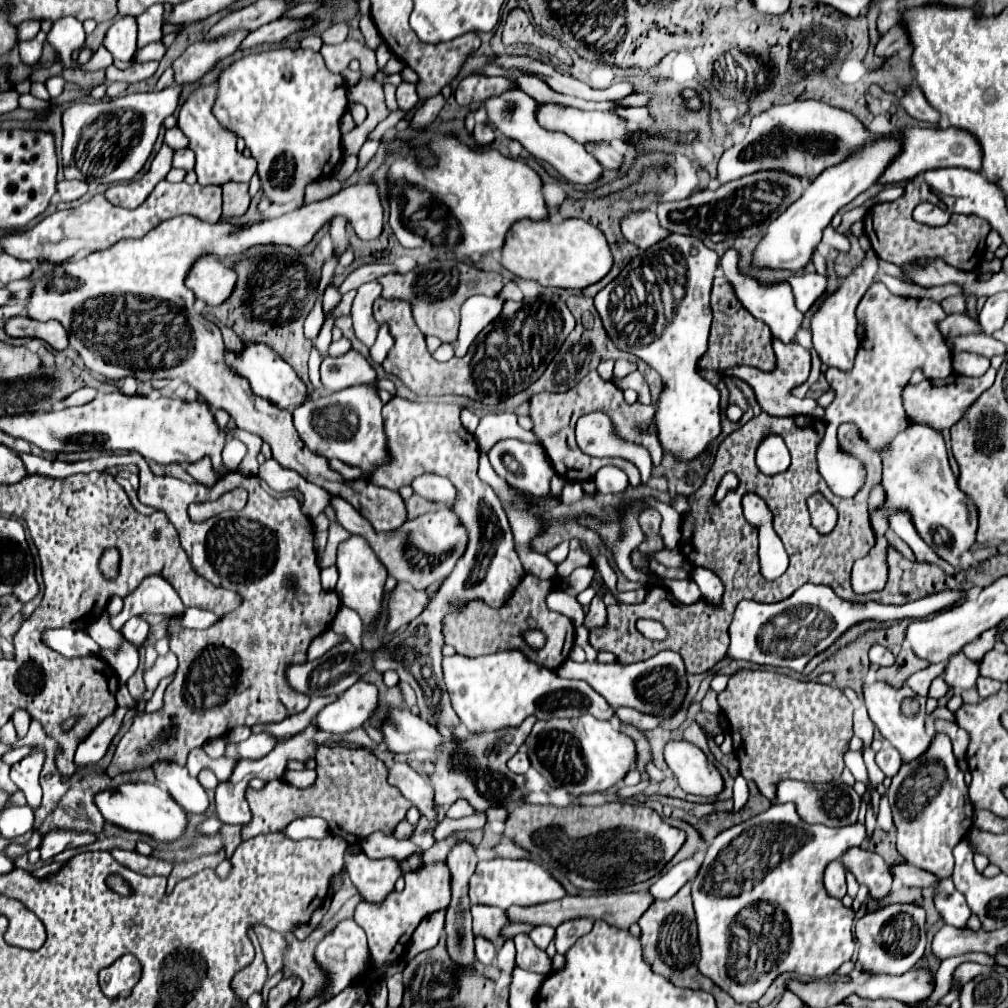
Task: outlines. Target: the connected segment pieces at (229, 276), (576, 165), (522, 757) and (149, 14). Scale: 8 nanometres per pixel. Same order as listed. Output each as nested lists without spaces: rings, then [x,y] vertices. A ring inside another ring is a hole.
[[[215,257],[199,259],[187,275],[185,285],[207,305],[221,305],[231,297],[237,273]]]
[[[515,89],[515,91],[503,93],[499,97],[487,99],[485,101],[485,109],[487,109],[489,121],[497,127],[497,131],[501,131],[503,135],[519,141],[533,157],[553,165],[567,181],[577,183],[577,185],[591,185],[591,183],[601,181],[603,167],[599,165],[599,161],[581,143],[577,143],[569,135],[555,133],[555,131],[545,131],[543,127],[539,127],[539,123],[535,121],[537,101],[531,99],[529,95],[525,95],[523,91]],[[509,105],[513,105],[513,109],[509,109]]]
[[[519,751],[519,753],[515,753],[511,759],[509,759],[509,769],[513,771],[513,773],[527,773],[527,769],[529,769],[529,757],[527,757],[527,753],[525,751]]]
[[[151,5],[143,15],[137,17],[139,25],[139,37],[137,37],[137,47],[143,49],[147,43],[163,39],[161,31],[161,17],[163,17],[163,5]]]

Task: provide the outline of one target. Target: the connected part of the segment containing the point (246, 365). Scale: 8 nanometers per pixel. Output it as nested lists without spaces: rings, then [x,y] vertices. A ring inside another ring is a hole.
[[[263,343],[245,345],[245,349],[237,355],[237,359],[235,359],[235,363],[231,363],[231,367],[237,375],[249,379],[255,395],[259,395],[261,399],[267,399],[269,403],[275,403],[275,407],[279,407],[279,409],[293,411],[295,407],[299,407],[299,403],[307,401],[307,387],[297,377],[293,367],[289,363],[285,363],[271,347],[267,347]]]

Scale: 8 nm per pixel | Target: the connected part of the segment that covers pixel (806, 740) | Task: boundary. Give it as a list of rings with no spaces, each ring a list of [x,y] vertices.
[[[739,671],[729,679],[729,685],[719,693],[719,705],[729,721],[733,747],[741,763],[741,775],[747,781],[755,781],[759,791],[775,799],[775,787],[783,779],[829,783],[841,777],[843,755],[849,739],[853,737],[853,705],[835,685],[823,685],[815,681],[799,681],[775,671]]]

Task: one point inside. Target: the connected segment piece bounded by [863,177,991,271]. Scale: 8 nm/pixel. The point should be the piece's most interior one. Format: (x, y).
(896, 236)

